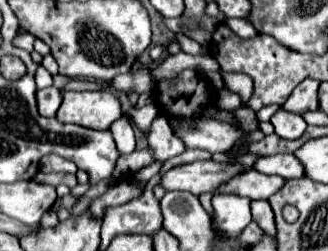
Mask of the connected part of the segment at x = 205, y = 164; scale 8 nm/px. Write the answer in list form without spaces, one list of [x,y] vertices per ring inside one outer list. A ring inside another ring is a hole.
[[[197,161],[181,167],[173,167],[161,175],[159,185],[165,191],[189,191],[193,195],[201,195],[205,191],[215,191],[219,183],[227,181],[227,177],[243,171],[241,165],[221,165],[215,161]]]

